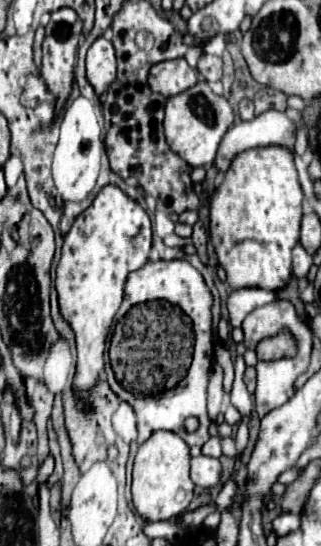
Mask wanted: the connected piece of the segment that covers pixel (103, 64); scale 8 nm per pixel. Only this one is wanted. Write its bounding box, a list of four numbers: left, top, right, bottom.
[87,35,117,95]

